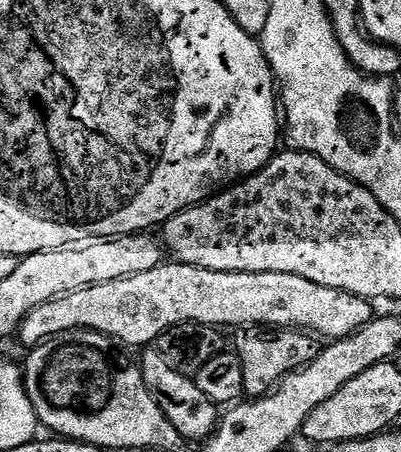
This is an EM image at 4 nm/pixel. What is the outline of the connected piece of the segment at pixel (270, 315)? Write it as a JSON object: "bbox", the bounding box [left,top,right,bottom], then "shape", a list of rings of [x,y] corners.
{"bbox":[19,263,375,347],"shape":[[[163,263],[151,271],[143,271],[143,275],[88,285],[43,303],[43,307],[35,307],[31,315],[21,320],[19,338],[25,347],[32,347],[61,333],[88,331],[111,337],[122,346],[149,347],[169,328],[179,324],[201,324],[300,329],[318,338],[338,341],[362,329],[375,316],[375,310],[369,306],[372,305],[370,298],[341,293],[333,287],[319,287],[299,275],[227,273],[170,264]]]}

